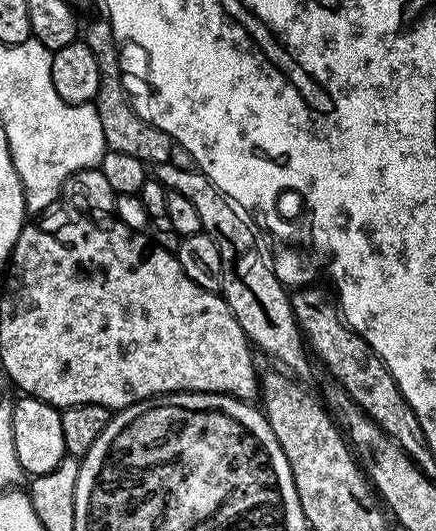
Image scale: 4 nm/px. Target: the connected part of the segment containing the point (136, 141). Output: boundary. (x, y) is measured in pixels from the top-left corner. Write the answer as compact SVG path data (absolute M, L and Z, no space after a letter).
M110 20L86 22L82 41L87 44L89 51L97 55L97 67L101 67L101 87L95 96L94 106L97 119L101 119L101 131L105 131L105 143L110 151L121 151L121 155L133 155L133 159L141 159L148 167L166 165L172 160L171 149L173 142L165 131L150 125L141 115L137 115L127 89L123 86L123 70L119 68L119 46L115 40L115 32Z

